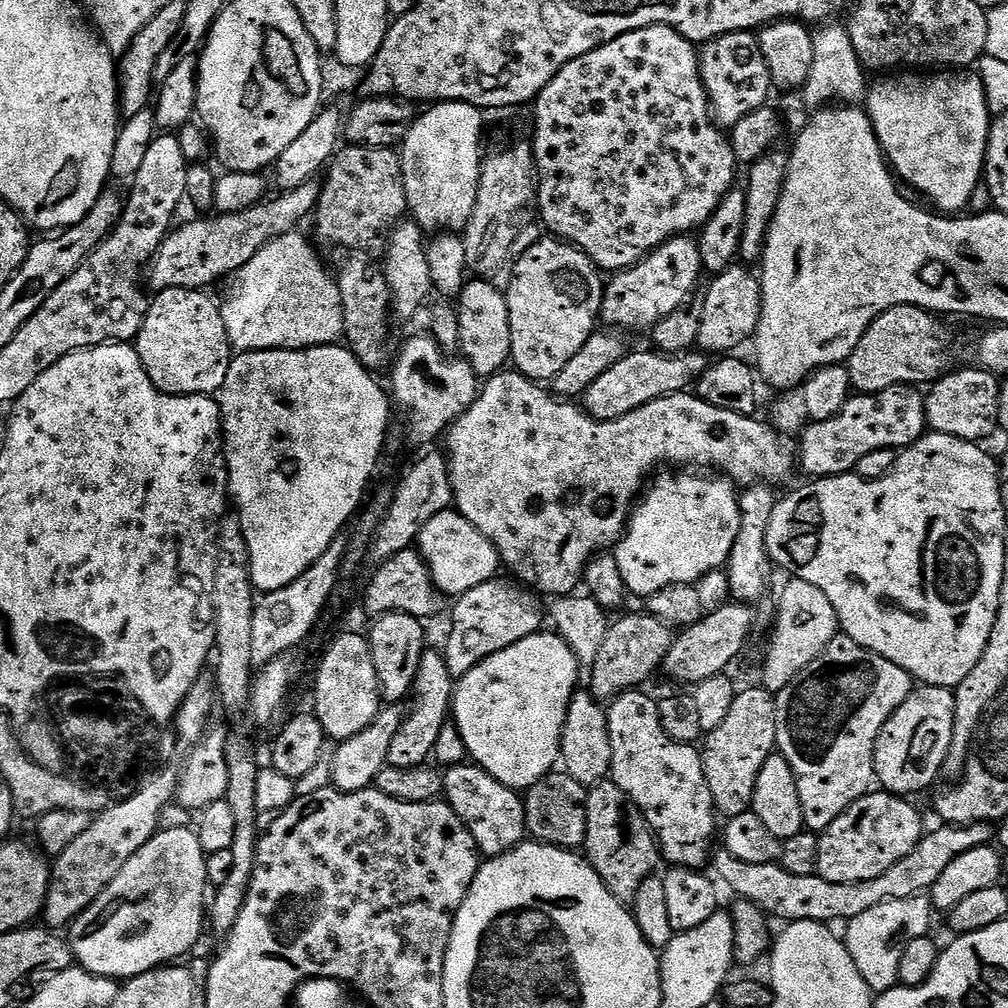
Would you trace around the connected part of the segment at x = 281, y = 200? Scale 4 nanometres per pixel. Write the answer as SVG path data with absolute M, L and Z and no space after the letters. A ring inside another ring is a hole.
M307 180L289 192L281 191L272 201L261 202L241 212L215 214L209 220L192 220L173 227L165 236L146 268L146 284L153 293L167 288L211 289L215 280L231 277L239 272L262 246L287 232L297 231L304 219L311 217L320 201L321 185Z

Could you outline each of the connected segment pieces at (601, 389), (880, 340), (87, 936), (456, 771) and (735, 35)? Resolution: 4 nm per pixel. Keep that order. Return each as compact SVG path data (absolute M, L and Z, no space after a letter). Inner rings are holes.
M655 350L648 352L629 351L602 378L598 378L586 389L582 397L582 407L597 420L622 418L646 402L654 402L663 396L672 396L676 392L687 392L695 385L700 375L710 363L709 357L700 350L689 350L679 354L665 354Z
M903 304L886 310L866 330L854 354L846 361L848 376L857 393L881 392L896 384L928 386L953 367L952 336L939 315Z
M166 828L157 831L150 842L146 842L146 846L142 846L126 866L122 866L118 878L114 878L100 897L72 921L70 943L75 963L90 974L117 982L130 980L138 974L179 961L176 960L179 956L186 955L199 942L200 931L206 928L204 887L208 888L210 884L206 853L200 845L200 837L192 828Z
M467 763L456 764L444 772L443 799L452 807L454 814L462 818L476 840L477 849L485 857L501 856L525 843L528 823L524 796L517 789L498 782L498 778L494 778L485 768Z
M731 32L710 40L698 52L700 77L708 95L713 121L717 125L733 126L752 111L769 103L768 91L773 91L770 70L763 57L757 37L752 32Z

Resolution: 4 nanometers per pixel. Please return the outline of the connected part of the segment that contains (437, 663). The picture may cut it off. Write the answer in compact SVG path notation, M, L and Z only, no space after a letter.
M425 650L420 659L420 669L416 675L414 696L416 705L405 715L402 726L394 734L394 742L390 742L388 764L393 768L413 768L419 764L429 763L433 758L432 751L444 732L444 719L450 716L450 705L454 691L454 679L447 669L447 662L443 651Z

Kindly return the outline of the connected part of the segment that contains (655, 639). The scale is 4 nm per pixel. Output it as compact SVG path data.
M644 610L634 613L633 616L622 617L617 624L615 621L606 634L606 642L602 642L602 650L598 650L598 658L594 658L590 665L592 695L601 702L611 702L624 692L644 686L663 665L673 639L673 629L657 616L649 616Z

